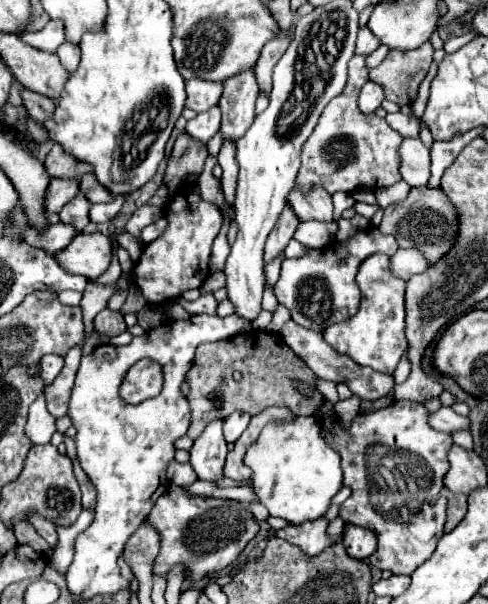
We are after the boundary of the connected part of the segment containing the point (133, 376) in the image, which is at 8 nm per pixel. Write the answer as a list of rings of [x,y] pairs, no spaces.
[[[148,358],[141,359],[127,371],[119,395],[125,403],[137,405],[149,397],[159,395],[163,381],[161,365]]]

